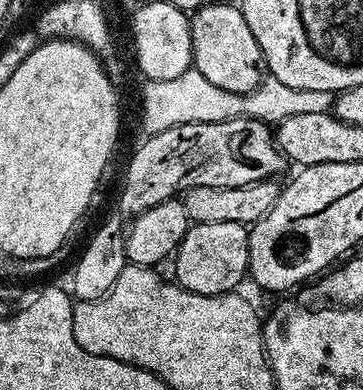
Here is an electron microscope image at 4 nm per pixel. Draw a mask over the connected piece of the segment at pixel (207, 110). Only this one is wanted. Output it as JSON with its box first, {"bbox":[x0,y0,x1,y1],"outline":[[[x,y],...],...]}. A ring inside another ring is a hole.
{"bbox":[142,68,335,135],"outline":[[[195,68],[189,69],[184,75],[176,79],[160,79],[159,81],[146,81],[142,89],[142,125],[147,134],[153,135],[160,131],[168,131],[177,125],[184,123],[216,123],[227,121],[237,117],[252,117],[267,123],[277,123],[292,115],[316,115],[317,113],[329,113],[333,110],[335,94],[328,91],[304,91],[300,87],[294,87],[288,83],[280,83],[280,79],[267,76],[251,93],[233,93],[224,91],[224,87],[216,87],[216,83],[208,83],[204,75]]]}

